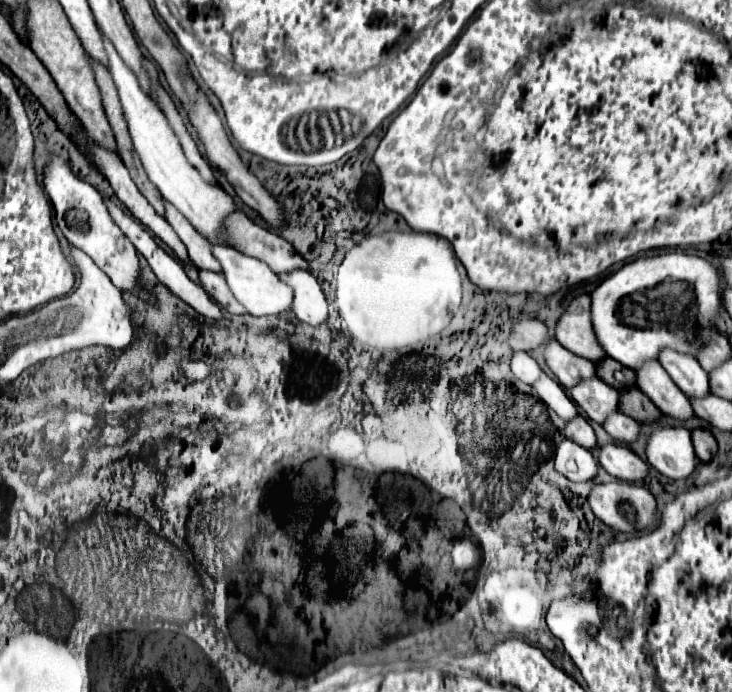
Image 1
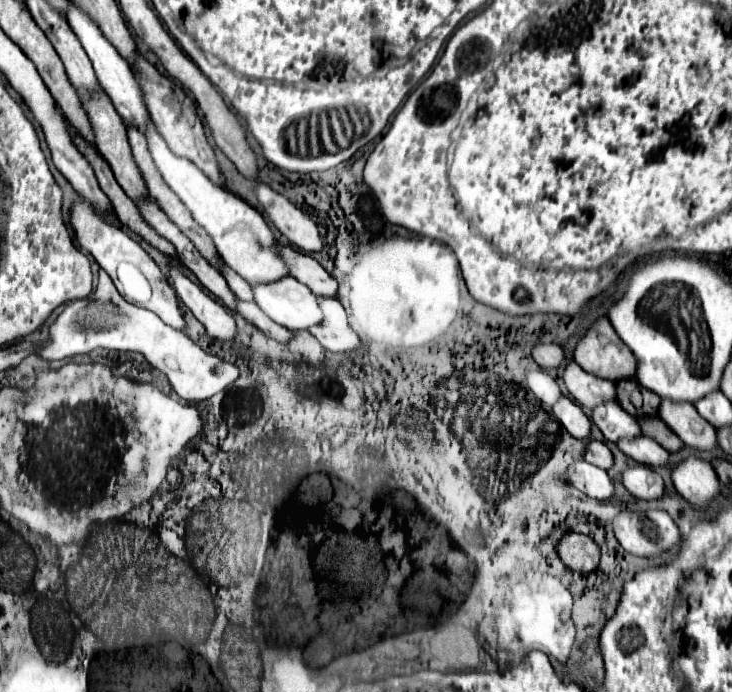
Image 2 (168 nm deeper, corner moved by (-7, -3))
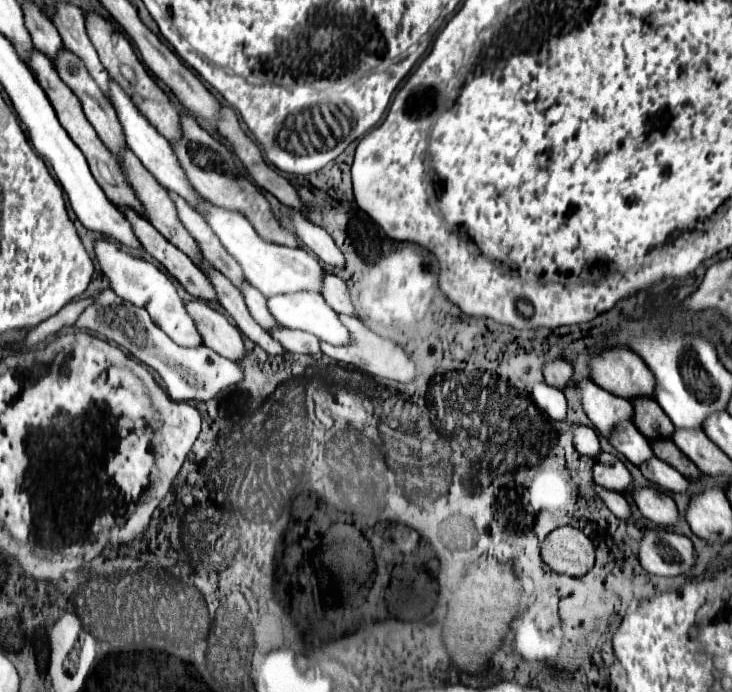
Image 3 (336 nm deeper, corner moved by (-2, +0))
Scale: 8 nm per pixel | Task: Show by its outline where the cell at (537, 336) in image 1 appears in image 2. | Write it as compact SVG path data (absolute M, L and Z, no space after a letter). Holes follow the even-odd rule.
M539 343L533 347L533 359L543 369L551 369L551 367L561 365L563 349L561 349L561 345L555 345L555 343Z

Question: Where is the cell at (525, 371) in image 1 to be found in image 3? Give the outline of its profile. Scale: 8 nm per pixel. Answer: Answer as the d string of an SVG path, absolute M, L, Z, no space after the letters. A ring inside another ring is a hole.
M546 382L542 384L536 384L534 390L532 390L532 396L536 400L536 404L552 418L552 420L566 420L566 412L568 412L568 406L566 406L566 398L560 390L548 386Z

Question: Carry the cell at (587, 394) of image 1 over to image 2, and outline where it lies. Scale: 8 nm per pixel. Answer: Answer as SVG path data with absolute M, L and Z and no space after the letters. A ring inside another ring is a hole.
M615 399L597 405L593 409L591 419L601 429L605 439L611 443L617 443L617 439L621 439L621 437L641 435L637 419L631 417L627 411L621 411L621 407L617 407Z

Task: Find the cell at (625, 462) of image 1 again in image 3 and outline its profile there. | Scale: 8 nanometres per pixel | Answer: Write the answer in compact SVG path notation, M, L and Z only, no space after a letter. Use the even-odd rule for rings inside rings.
M640 488L640 490L634 490L632 496L640 512L656 526L672 528L678 522L678 516L680 516L678 508L668 494L658 492L656 488Z

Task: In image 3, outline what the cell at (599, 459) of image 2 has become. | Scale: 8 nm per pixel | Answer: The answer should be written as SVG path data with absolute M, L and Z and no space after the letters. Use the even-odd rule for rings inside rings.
M606 452L600 454L600 458L594 464L594 482L620 494L632 490L632 476L628 468L616 456Z

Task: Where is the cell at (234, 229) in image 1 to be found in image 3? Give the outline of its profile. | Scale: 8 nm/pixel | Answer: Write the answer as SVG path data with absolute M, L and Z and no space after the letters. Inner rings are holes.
M326 274L324 276L324 288L322 288L322 296L324 300L330 304L332 310L336 310L338 314L348 314L348 316L356 316L354 304L350 300L350 292L348 286L342 278L334 276L334 274Z

